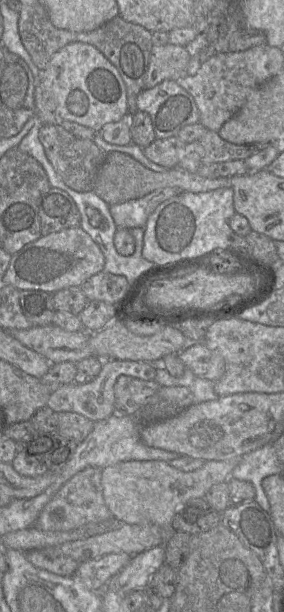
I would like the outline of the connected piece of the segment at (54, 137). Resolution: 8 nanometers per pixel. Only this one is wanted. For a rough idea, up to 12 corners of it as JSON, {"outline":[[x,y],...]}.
{"outline":[[58,124],[39,139],[66,185],[94,190],[107,153]]}

